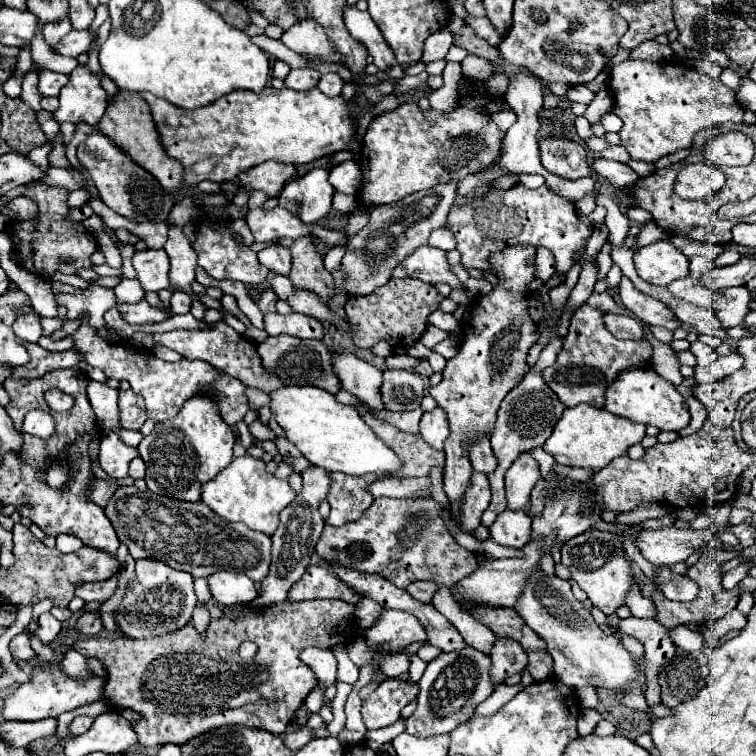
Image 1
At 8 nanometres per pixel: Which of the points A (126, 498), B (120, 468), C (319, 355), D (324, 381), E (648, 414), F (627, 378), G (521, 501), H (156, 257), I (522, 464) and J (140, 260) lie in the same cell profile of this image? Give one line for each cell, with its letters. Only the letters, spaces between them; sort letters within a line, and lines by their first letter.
A
B
C D
E F
G I
H J

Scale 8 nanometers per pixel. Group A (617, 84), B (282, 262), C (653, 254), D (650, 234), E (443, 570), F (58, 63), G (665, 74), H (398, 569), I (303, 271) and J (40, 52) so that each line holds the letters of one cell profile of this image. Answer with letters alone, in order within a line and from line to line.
A G
B
C
D
E H
F J
I

